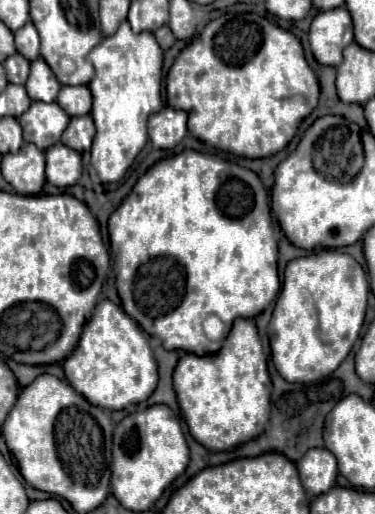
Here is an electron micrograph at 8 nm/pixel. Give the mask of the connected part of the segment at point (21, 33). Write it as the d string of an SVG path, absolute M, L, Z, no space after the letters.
M28 21L22 29L18 29L16 33L16 49L18 53L22 53L28 61L38 59L38 51L40 51L40 39L38 39L38 31L34 27L32 21Z

